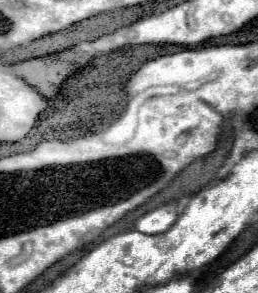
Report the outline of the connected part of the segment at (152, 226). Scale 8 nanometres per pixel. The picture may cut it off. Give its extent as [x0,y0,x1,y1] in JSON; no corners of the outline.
[135,203,179,235]

